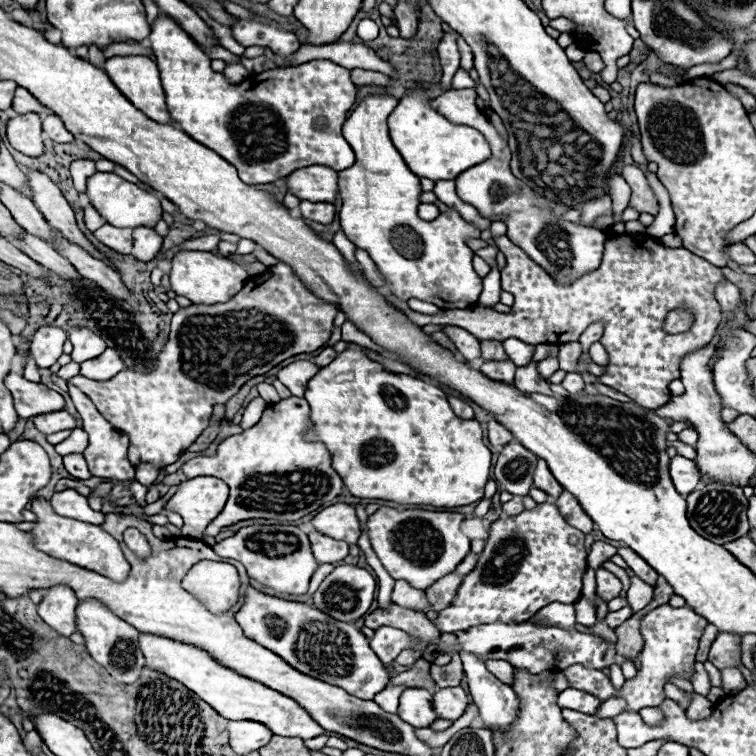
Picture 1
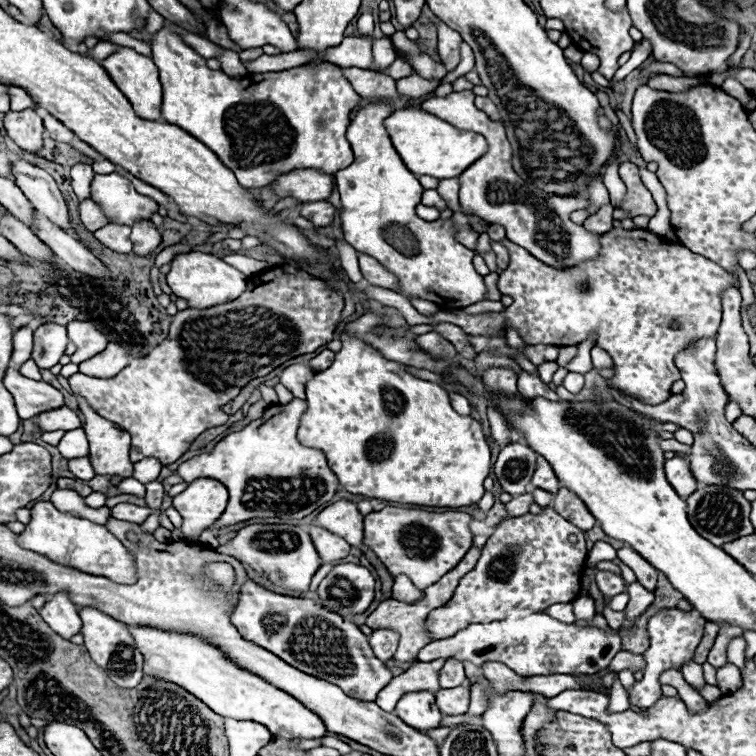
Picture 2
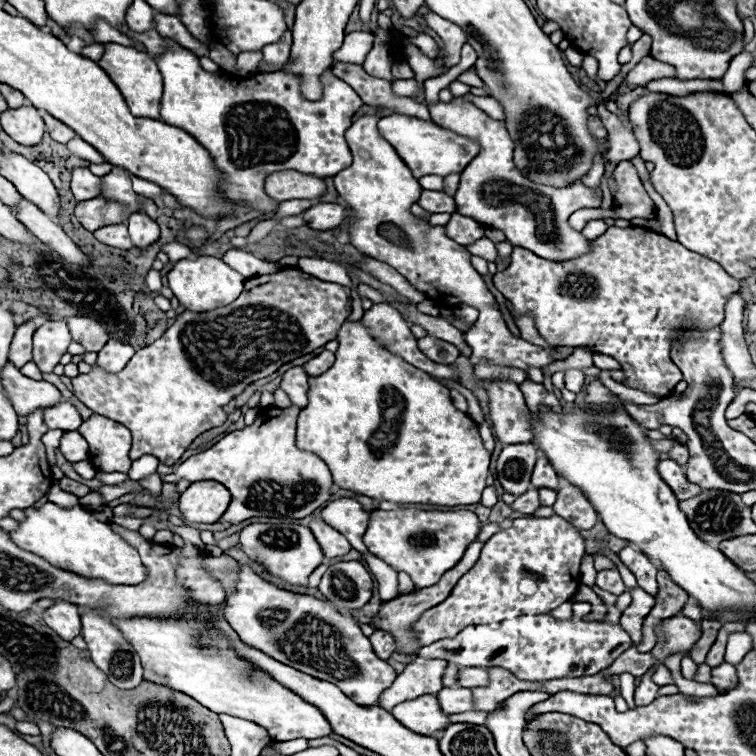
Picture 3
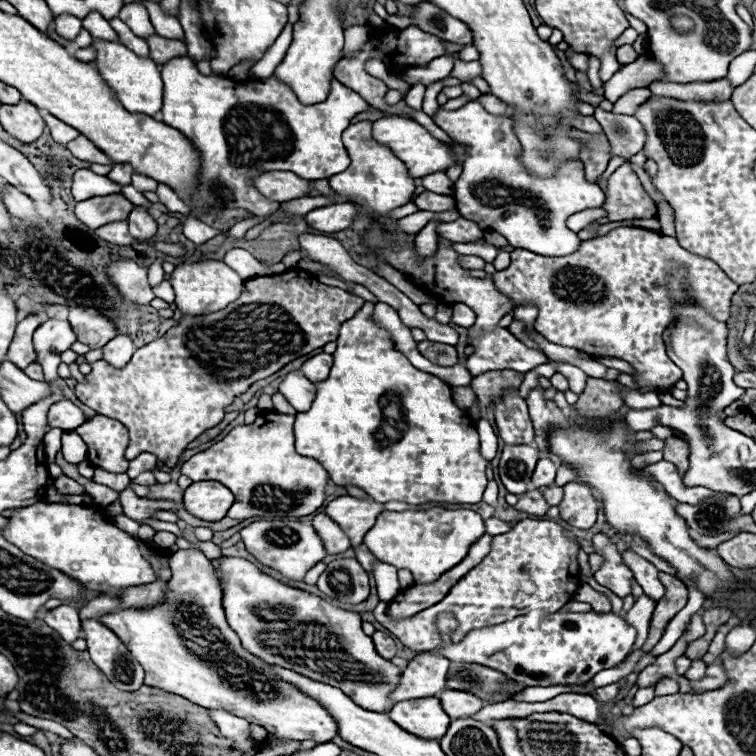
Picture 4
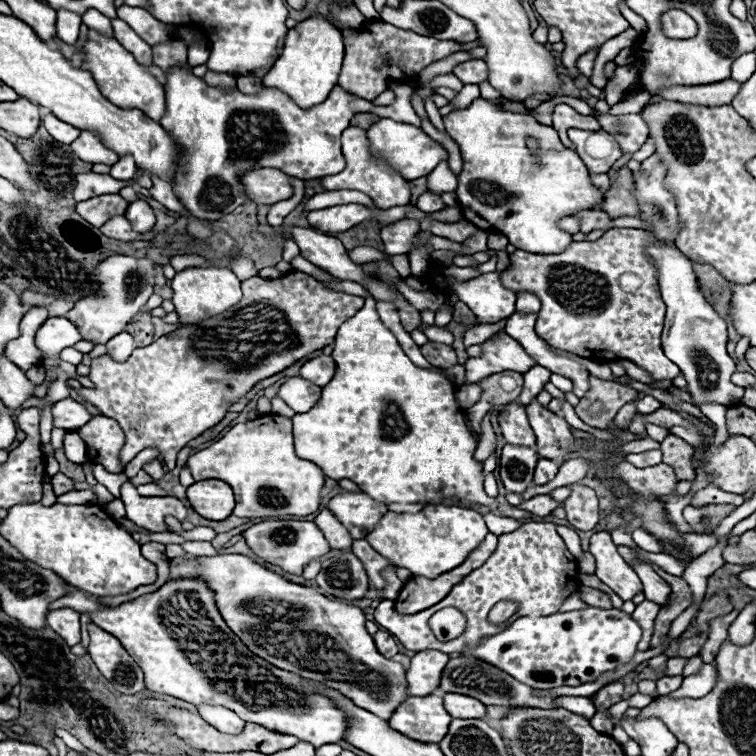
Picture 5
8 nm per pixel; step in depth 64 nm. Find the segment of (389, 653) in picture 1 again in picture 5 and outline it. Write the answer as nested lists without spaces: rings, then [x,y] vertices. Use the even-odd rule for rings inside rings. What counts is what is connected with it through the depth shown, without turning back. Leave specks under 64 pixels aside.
[[[378,630],[378,632],[374,634],[374,642],[376,642],[376,648],[378,648],[378,652],[380,652],[380,654],[384,654],[386,658],[392,658],[392,656],[398,652],[394,636],[390,636],[388,632],[382,632],[382,630]]]

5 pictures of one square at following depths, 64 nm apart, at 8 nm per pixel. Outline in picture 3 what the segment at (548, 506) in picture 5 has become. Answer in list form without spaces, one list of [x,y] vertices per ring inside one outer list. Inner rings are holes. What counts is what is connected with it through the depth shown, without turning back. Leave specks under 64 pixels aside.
[[[534,488],[534,490],[528,490],[528,492],[522,494],[522,496],[518,496],[518,498],[514,500],[514,504],[512,504],[512,508],[514,508],[516,512],[522,512],[522,514],[534,514],[540,506],[542,506],[542,504],[540,504],[538,490],[536,490],[536,488]]]

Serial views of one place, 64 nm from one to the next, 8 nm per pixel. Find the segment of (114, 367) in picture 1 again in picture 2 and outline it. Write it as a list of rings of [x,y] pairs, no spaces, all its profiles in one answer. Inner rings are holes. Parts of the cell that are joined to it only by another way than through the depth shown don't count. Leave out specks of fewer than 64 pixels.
[[[108,342],[108,346],[100,354],[79,364],[79,372],[88,374],[88,376],[112,378],[126,364],[128,364],[128,350],[116,342]]]

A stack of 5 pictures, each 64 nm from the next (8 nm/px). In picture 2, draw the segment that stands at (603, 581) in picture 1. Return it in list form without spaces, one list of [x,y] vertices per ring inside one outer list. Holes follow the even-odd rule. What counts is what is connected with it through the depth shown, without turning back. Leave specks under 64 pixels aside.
[[[598,570],[596,572],[596,584],[598,584],[600,592],[608,594],[608,596],[616,596],[616,594],[624,592],[624,580],[618,574],[612,574],[612,572]]]

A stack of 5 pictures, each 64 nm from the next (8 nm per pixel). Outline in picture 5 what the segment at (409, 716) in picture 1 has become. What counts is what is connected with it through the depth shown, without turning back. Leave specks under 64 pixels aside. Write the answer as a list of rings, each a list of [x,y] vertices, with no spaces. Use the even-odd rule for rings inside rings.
[[[428,694],[422,698],[410,696],[402,702],[402,706],[388,720],[388,726],[412,740],[438,744],[446,736],[450,720],[452,716],[444,710],[442,696]]]

